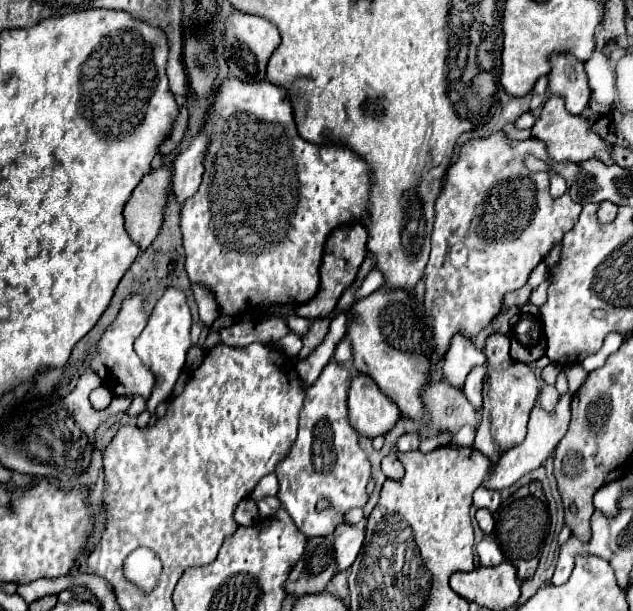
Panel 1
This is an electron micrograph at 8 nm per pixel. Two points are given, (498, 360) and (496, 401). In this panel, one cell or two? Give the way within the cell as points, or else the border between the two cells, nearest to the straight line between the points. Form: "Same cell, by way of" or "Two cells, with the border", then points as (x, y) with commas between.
Same cell, by way of (499, 380)

